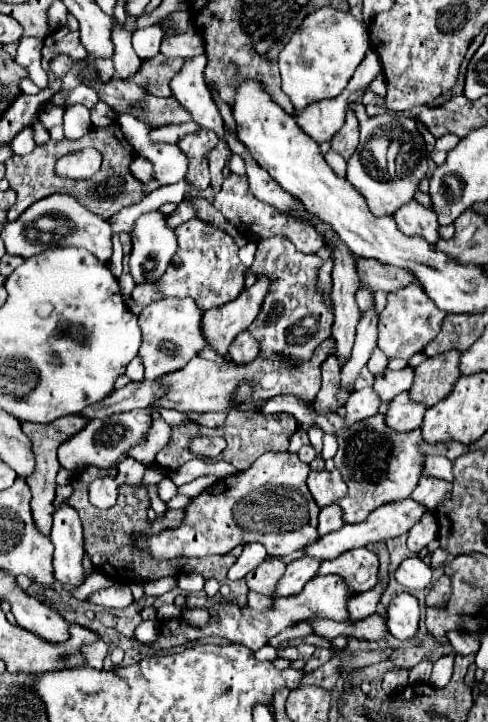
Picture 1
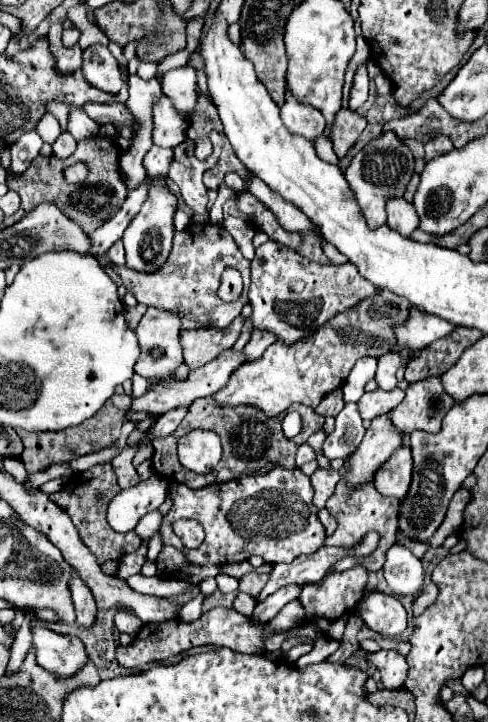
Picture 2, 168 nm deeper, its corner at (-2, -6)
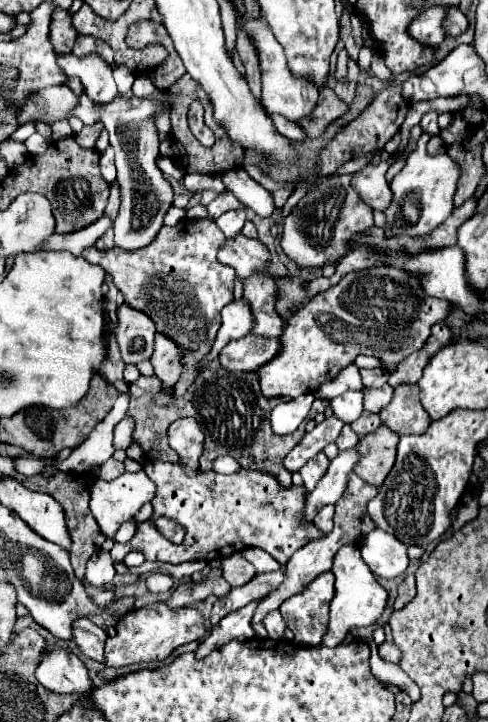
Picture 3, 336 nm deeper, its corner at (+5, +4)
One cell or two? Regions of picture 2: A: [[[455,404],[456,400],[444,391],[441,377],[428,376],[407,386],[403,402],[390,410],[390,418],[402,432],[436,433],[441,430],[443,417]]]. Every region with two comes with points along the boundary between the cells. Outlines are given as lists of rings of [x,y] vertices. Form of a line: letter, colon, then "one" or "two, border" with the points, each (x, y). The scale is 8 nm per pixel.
A: one

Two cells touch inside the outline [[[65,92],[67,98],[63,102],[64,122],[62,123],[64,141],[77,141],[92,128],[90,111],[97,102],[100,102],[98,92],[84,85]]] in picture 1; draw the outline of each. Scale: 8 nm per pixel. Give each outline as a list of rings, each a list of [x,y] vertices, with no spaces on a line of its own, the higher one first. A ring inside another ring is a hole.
[[[77,86],[77,88],[65,90],[65,92],[67,92],[67,98],[65,98],[65,102],[63,102],[64,109],[81,104],[91,111],[93,106],[95,106],[97,102],[100,102],[98,92],[93,91],[93,89],[88,89],[88,86]]]
[[[81,104],[64,109],[64,141],[77,141],[89,132],[91,125],[91,113]]]

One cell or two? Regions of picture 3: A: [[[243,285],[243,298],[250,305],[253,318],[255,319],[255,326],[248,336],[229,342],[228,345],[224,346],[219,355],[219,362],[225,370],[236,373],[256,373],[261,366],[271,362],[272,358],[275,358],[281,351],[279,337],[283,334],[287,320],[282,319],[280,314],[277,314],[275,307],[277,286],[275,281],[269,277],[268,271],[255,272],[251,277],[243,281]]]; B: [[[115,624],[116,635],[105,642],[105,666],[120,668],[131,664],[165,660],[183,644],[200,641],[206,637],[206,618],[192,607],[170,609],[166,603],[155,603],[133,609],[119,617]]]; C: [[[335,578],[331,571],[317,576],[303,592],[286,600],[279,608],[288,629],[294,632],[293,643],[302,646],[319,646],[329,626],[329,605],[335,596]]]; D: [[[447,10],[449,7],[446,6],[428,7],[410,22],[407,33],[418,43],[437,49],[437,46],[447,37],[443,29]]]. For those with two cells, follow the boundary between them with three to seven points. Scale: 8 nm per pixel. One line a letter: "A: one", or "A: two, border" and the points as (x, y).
A: two, border (251, 333), (265, 337), (278, 338)
B: one
C: one
D: one

